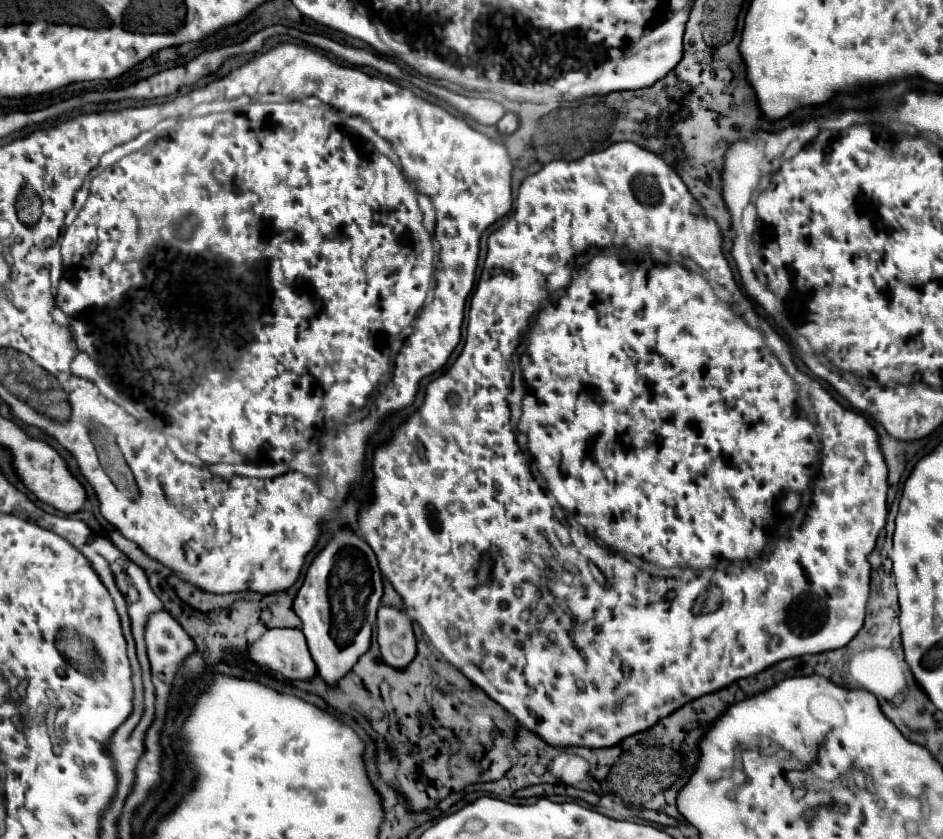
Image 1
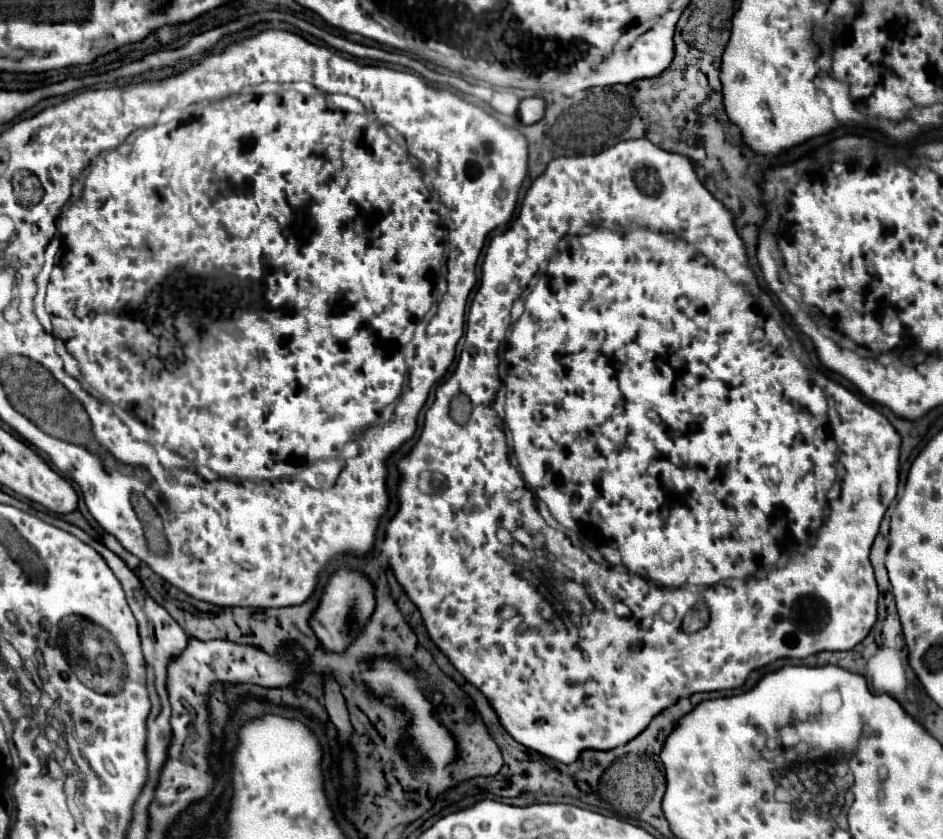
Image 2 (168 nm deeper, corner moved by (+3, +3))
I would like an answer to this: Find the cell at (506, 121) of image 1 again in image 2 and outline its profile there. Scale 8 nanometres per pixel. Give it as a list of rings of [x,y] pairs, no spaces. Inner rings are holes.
[[[542,97],[522,99],[522,103],[518,107],[518,113],[520,113],[520,119],[524,125],[532,125],[532,123],[540,121],[544,117],[544,111],[546,111],[546,101]]]

